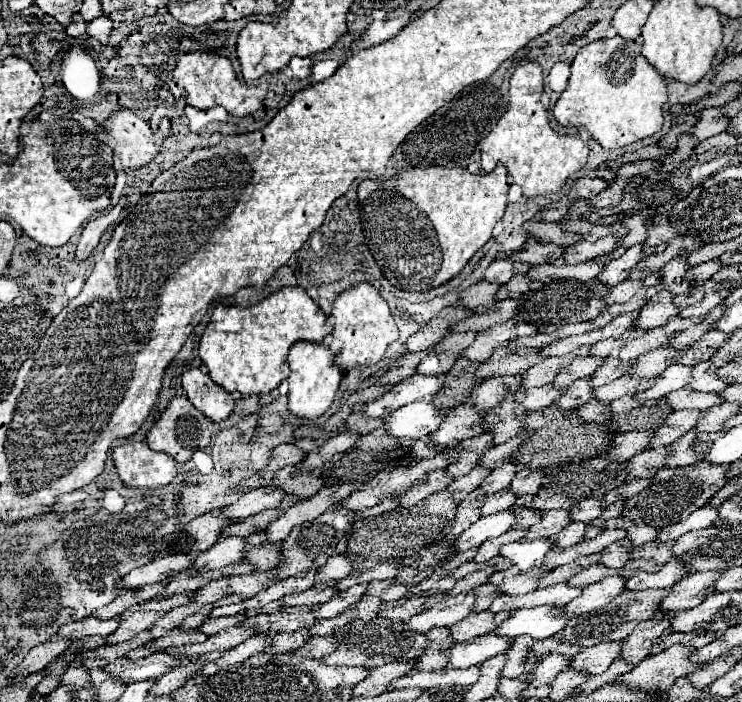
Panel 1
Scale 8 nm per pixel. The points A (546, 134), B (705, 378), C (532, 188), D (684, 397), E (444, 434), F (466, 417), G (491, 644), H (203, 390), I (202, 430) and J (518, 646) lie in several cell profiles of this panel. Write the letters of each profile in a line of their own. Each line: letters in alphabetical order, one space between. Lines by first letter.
A C
B
D
E F
G
H
I
J

